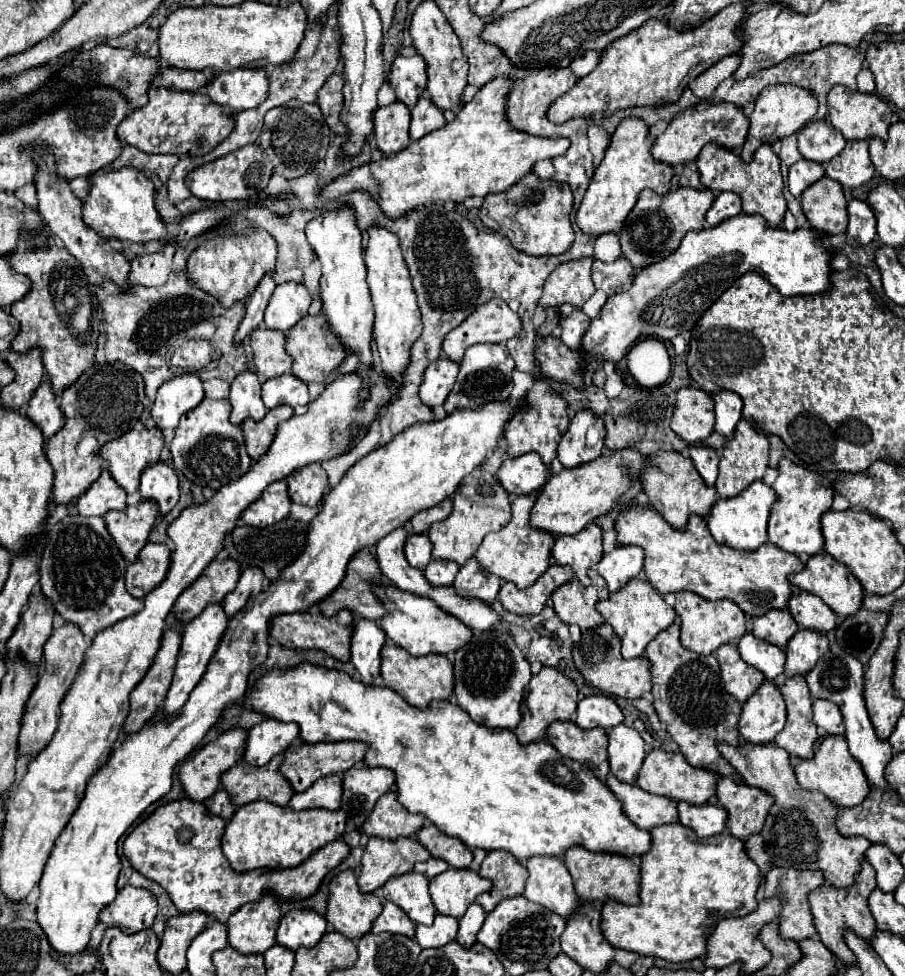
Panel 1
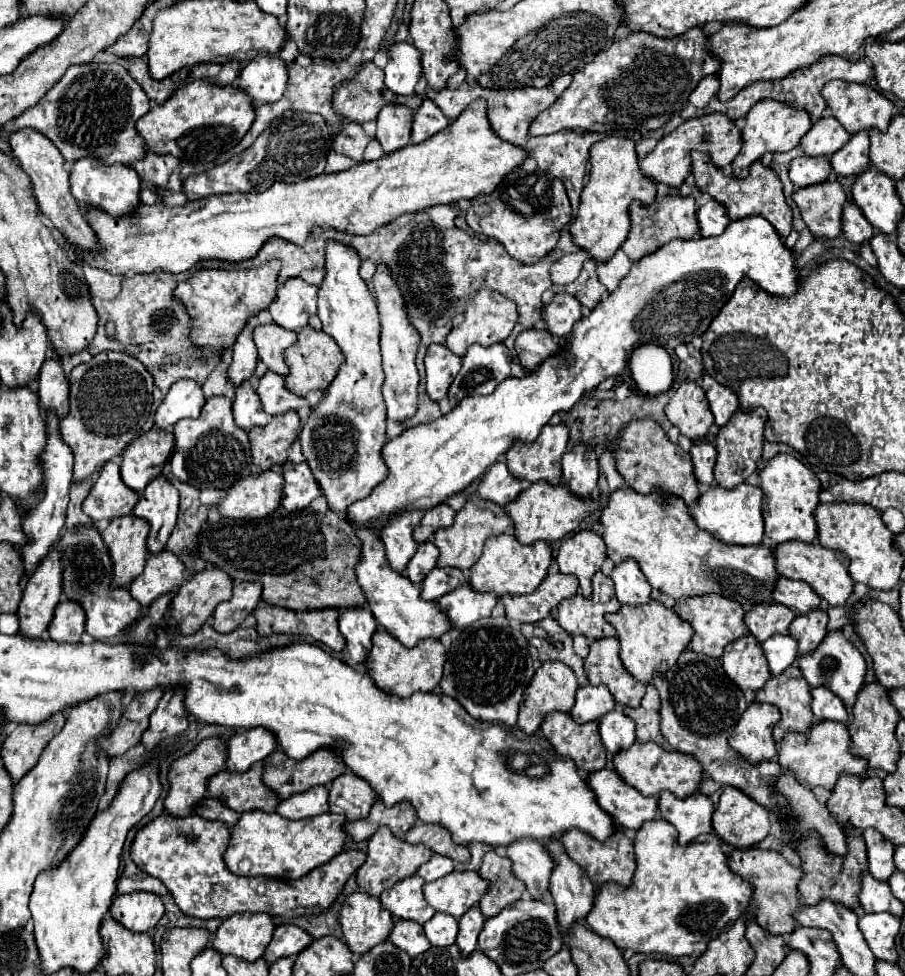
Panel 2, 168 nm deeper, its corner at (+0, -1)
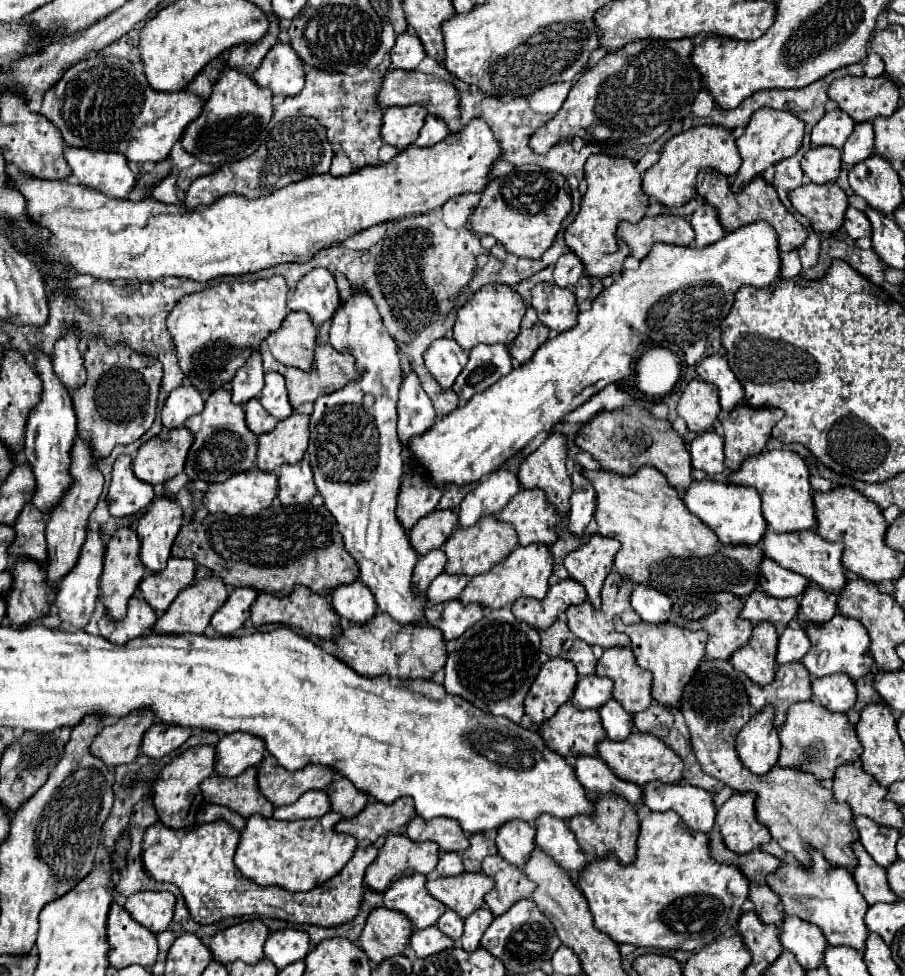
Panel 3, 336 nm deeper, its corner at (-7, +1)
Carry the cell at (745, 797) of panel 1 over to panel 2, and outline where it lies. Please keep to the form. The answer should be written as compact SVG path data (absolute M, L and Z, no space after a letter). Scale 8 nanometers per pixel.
M723 787L721 801L713 813L713 829L725 843L739 849L753 847L767 837L769 825L769 809L749 799L737 787Z

